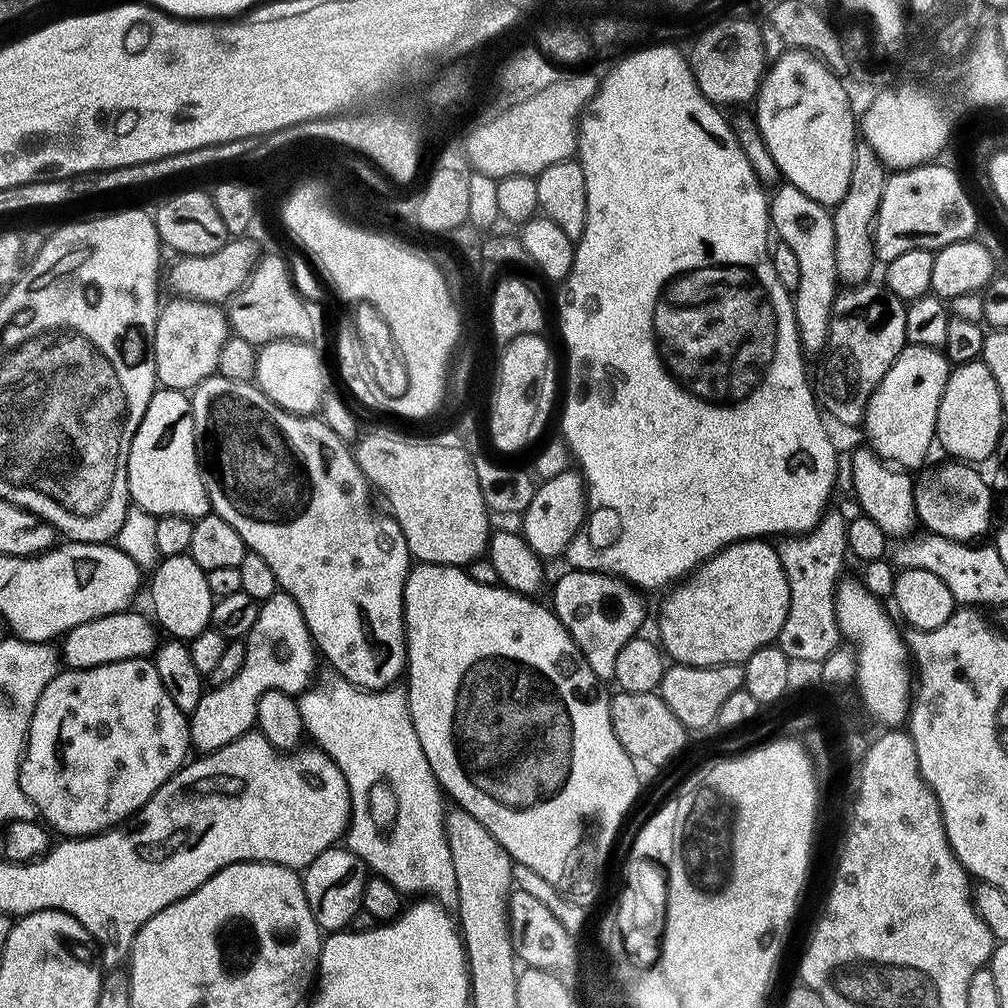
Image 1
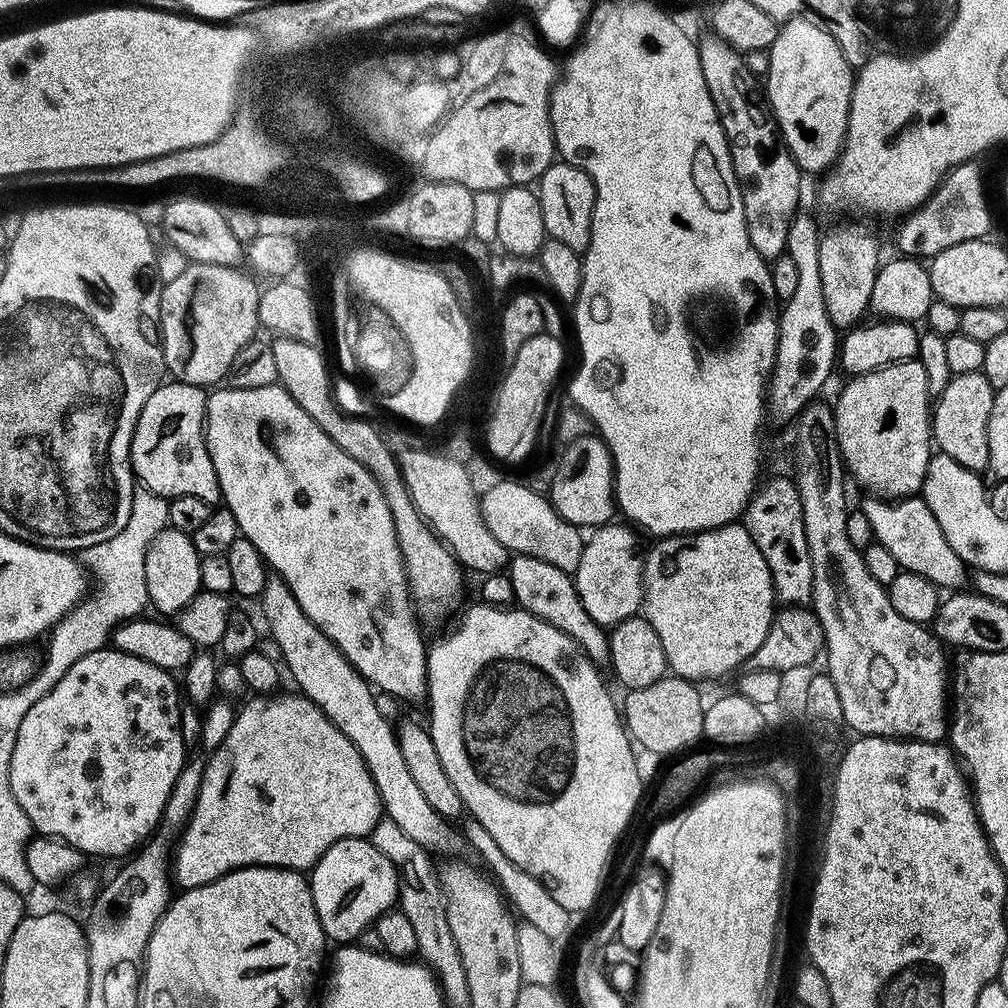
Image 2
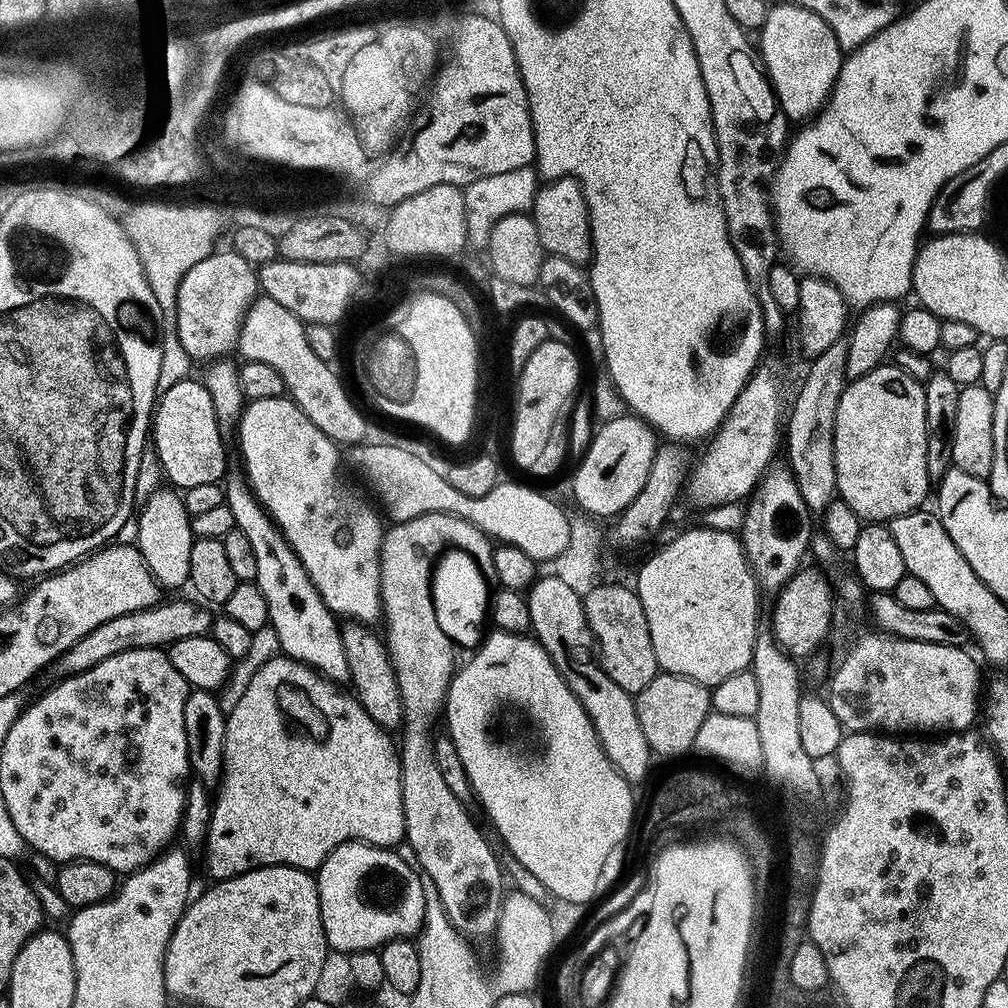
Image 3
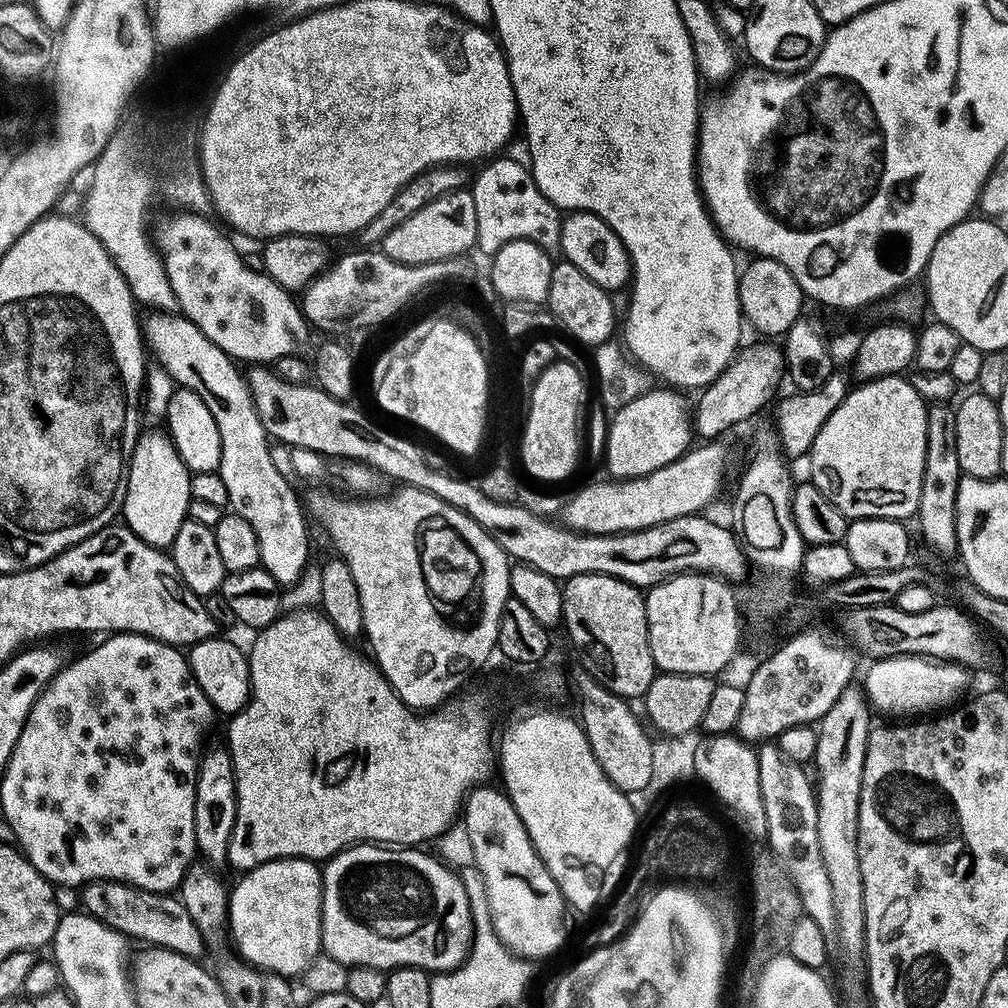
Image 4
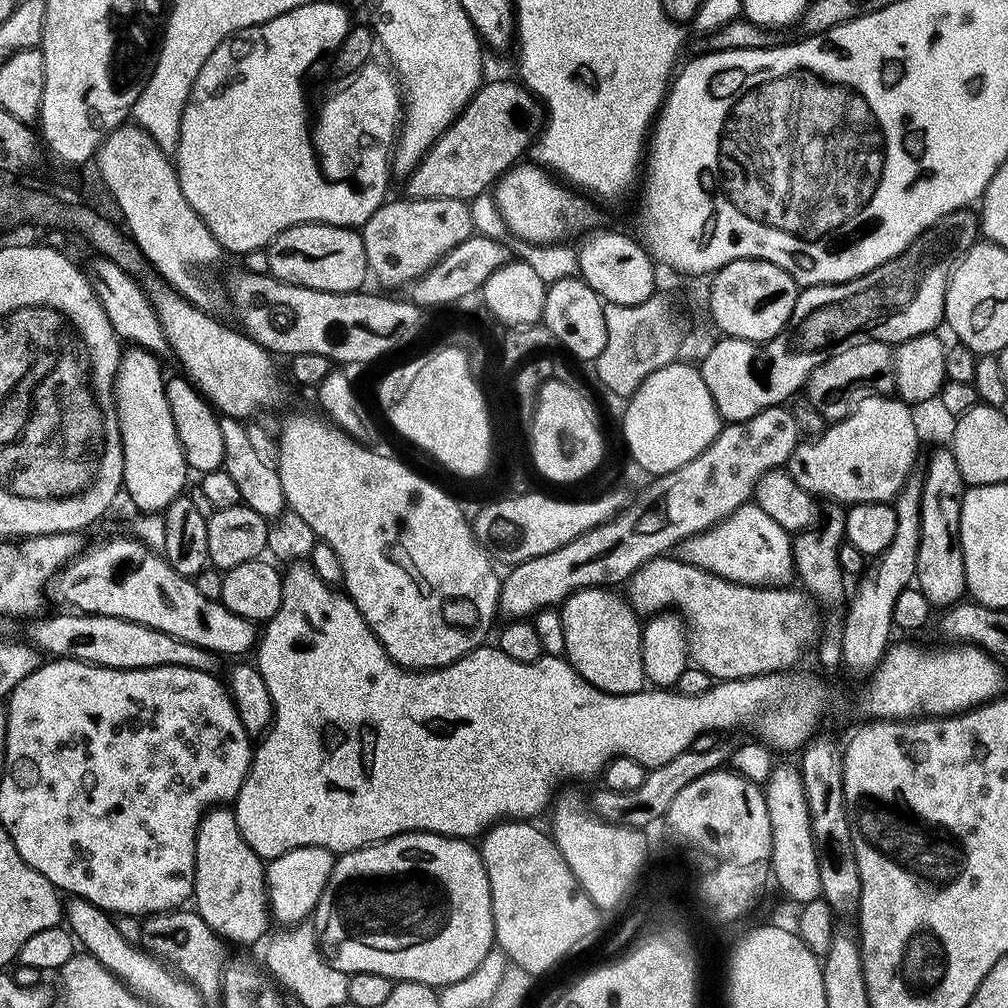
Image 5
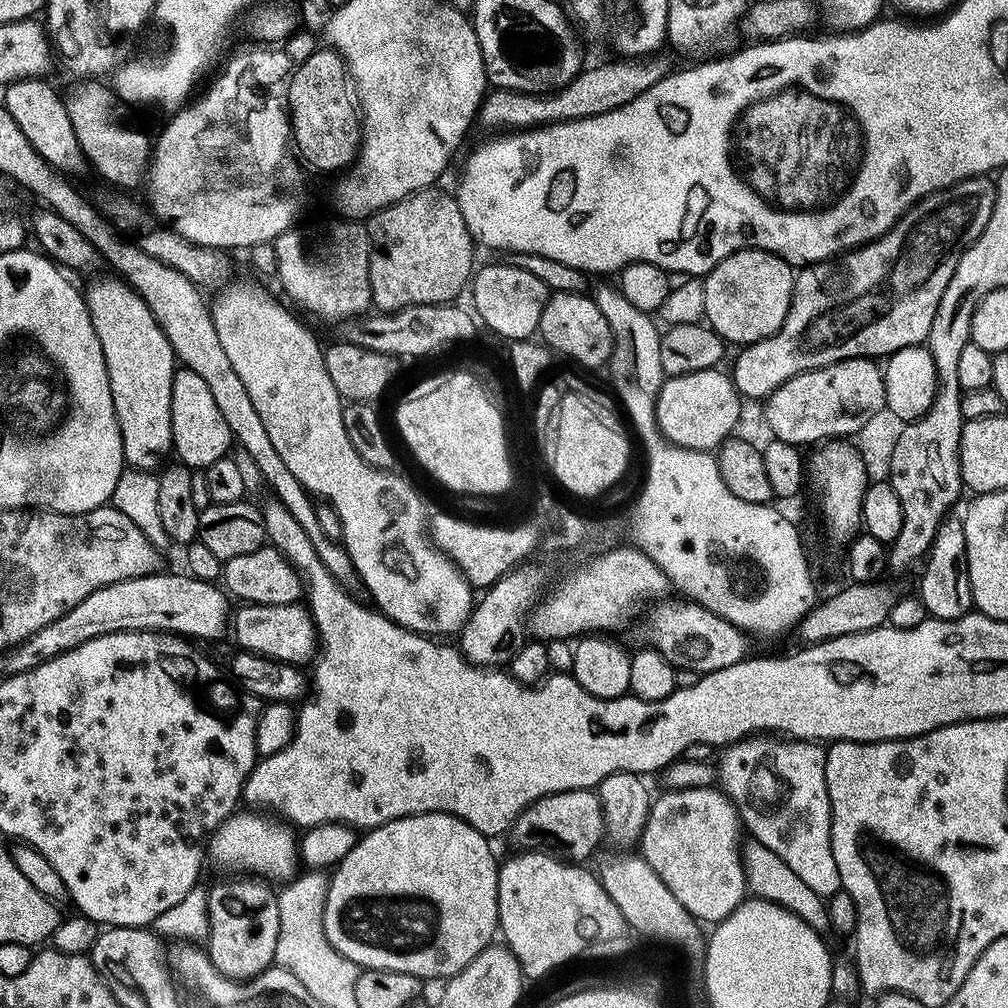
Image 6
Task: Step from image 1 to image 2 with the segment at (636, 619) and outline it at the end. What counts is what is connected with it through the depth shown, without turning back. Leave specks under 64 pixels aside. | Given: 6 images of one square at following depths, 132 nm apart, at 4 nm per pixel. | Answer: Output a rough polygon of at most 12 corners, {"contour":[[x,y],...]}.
{"contour":[[627,523],[597,527],[574,573],[604,630],[644,603],[645,553]]}

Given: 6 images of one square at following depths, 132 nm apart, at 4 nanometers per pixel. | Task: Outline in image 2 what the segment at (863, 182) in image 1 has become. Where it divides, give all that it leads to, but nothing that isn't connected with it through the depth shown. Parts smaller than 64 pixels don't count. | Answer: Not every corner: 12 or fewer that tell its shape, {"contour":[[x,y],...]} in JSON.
{"contour":[[864,224],[821,235],[818,270],[838,330],[870,307],[880,246]]}

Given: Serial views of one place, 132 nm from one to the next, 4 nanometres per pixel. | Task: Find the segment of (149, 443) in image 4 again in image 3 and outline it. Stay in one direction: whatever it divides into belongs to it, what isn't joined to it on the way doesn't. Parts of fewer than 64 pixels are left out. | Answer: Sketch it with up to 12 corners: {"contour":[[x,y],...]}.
{"contour":[[157,490],[135,543],[165,589],[188,584],[192,522],[181,493]]}

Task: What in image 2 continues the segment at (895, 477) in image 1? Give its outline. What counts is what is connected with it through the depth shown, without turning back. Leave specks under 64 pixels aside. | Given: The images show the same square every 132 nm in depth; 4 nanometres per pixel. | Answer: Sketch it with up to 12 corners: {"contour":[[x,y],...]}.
{"contour":[[923,495],[858,508],[903,571],[940,590],[966,565]]}

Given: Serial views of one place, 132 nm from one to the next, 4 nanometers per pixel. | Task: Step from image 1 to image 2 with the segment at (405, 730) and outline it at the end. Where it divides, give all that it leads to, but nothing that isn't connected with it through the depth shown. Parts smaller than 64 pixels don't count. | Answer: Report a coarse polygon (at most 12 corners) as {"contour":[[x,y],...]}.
{"contour":[[390,819],[370,834],[445,1001],[467,1001],[433,857]]}

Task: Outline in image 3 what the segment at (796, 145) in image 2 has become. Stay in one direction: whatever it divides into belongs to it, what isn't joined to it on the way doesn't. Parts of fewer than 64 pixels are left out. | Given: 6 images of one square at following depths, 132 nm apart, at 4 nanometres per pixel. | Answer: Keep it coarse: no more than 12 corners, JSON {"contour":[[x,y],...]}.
{"contour":[[773,3],[758,56],[792,122],[832,93],[842,49],[818,14]]}

